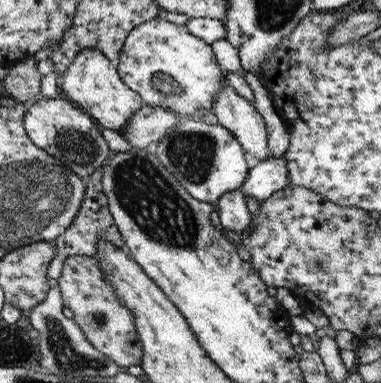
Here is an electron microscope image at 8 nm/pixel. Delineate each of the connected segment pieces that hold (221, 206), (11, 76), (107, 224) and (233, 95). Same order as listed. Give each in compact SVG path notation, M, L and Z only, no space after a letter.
M238 189L226 192L215 204L218 208L220 226L226 230L233 230L238 234L244 233L252 223L250 210L247 208L245 195Z
M29 55L9 69L8 74L1 83L5 85L4 90L8 92L10 97L26 104L40 95L42 75L37 71L37 65L38 60L33 55Z
M98 168L98 171L89 177L90 180L88 180L88 184L85 186L85 198L80 209L81 217L74 218L74 222L70 224L65 234L57 236L56 239L52 240L54 248L58 252L57 258L54 258L49 266L48 278L52 282L60 278L63 264L69 256L86 255L94 257L94 254L98 252L98 247L96 246L98 246L100 240L106 240L106 242L114 244L116 248L121 249L124 246L124 239L122 239L122 235L109 212L107 197L103 191L102 174L104 174L104 168Z
M224 73L224 82L214 99L213 120L229 128L238 137L245 152L263 162L271 152L267 145L267 128L254 105L230 86Z

